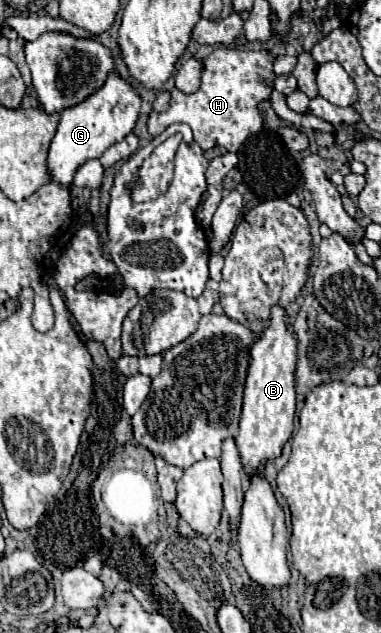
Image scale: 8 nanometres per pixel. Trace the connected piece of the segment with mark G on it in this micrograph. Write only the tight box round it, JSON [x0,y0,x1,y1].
[48,71,142,185]

